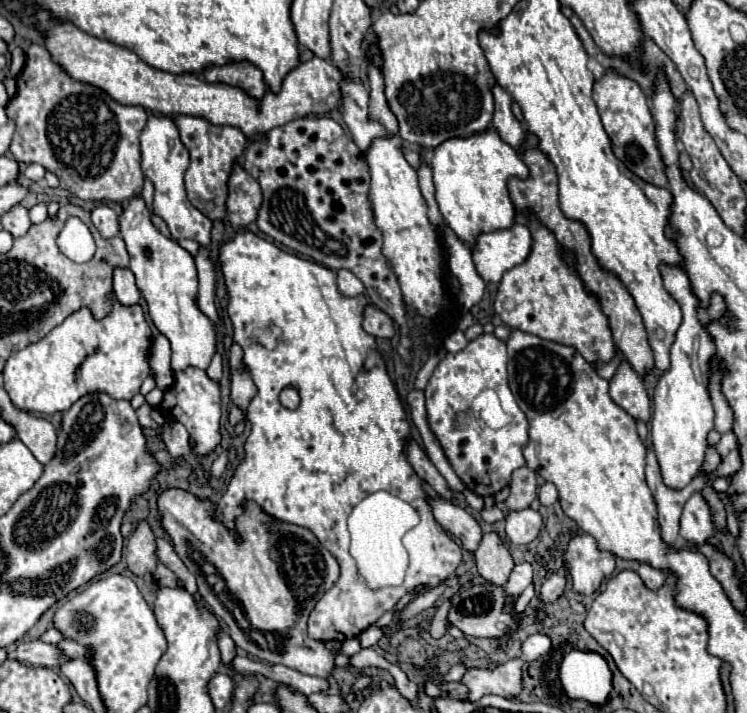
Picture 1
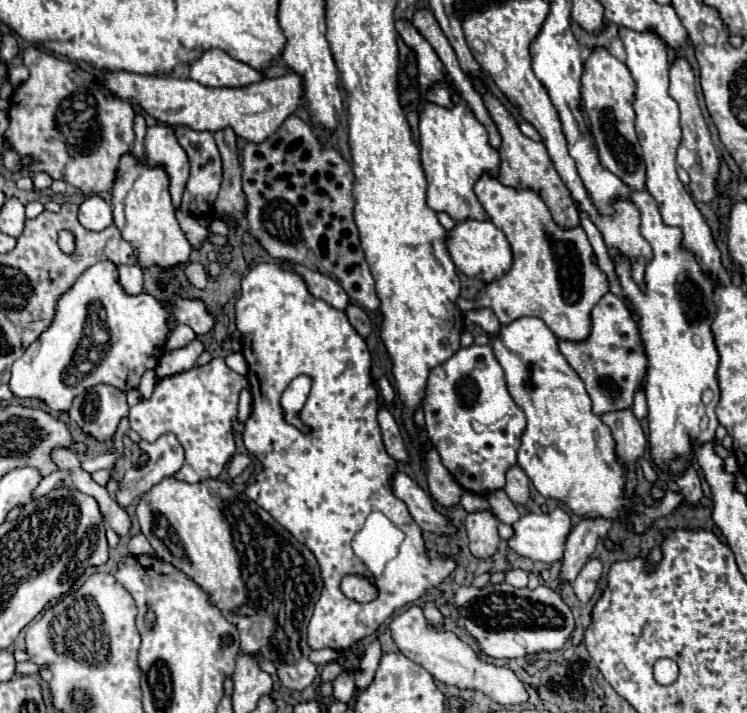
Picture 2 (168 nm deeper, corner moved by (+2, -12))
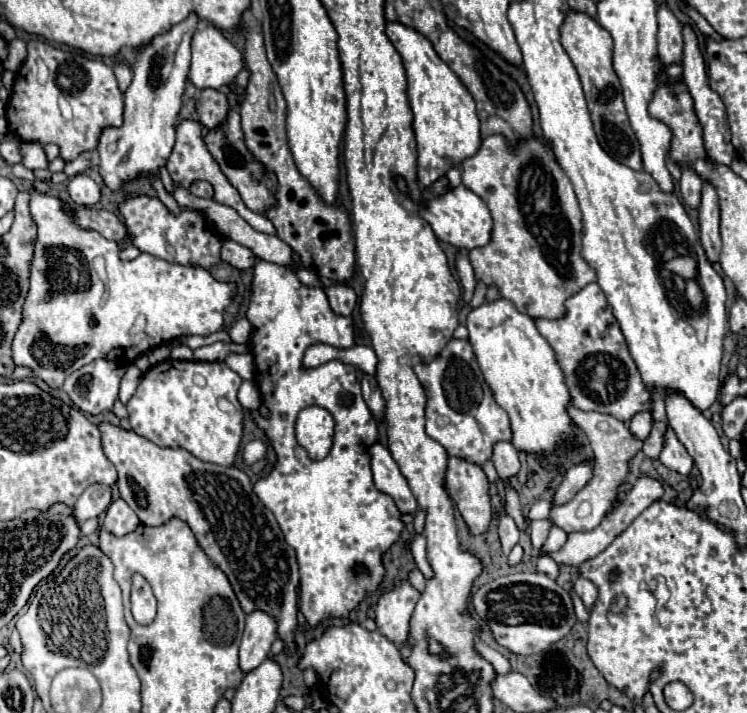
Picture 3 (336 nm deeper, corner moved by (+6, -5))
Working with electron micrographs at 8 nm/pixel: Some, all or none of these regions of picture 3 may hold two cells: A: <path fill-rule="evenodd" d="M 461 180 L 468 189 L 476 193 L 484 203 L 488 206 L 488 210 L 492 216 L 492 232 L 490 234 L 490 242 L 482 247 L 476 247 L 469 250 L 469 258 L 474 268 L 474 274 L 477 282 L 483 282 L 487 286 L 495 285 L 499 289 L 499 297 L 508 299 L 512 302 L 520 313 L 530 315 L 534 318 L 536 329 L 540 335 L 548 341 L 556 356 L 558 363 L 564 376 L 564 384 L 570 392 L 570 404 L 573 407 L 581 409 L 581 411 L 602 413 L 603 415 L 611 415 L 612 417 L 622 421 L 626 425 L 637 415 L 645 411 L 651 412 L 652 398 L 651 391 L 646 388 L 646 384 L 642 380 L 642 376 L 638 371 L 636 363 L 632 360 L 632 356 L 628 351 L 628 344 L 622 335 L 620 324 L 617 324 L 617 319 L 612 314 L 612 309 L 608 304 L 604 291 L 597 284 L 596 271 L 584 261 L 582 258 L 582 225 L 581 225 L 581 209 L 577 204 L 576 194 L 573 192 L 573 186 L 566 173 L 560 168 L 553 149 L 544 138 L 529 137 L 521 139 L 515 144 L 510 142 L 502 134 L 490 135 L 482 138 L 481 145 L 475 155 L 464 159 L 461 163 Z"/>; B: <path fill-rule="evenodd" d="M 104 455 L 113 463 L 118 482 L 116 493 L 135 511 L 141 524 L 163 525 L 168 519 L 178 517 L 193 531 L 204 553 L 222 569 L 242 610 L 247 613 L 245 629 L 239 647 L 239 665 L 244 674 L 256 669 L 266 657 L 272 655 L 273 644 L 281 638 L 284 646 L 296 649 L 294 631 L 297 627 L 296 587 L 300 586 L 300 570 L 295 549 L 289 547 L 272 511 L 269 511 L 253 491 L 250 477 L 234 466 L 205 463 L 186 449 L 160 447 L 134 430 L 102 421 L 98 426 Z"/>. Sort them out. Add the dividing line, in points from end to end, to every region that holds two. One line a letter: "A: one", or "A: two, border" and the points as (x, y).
A: two, border (596, 282), (589, 282), (572, 294), (564, 302), (561, 316), (534, 319)
B: two, border (247, 613), (258, 608), (266, 611), (276, 621), (276, 634), (278, 636)

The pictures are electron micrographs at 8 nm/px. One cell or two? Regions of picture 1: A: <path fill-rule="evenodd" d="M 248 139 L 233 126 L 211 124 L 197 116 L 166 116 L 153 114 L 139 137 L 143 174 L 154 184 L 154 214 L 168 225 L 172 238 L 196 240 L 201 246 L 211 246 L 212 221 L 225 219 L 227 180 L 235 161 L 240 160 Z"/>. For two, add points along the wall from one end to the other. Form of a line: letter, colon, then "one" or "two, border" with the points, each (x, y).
A: two, border (173, 116), (179, 140), (189, 156), (183, 175), (186, 197), (211, 221)

